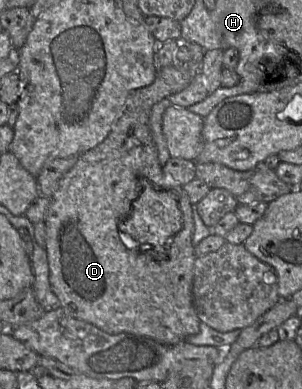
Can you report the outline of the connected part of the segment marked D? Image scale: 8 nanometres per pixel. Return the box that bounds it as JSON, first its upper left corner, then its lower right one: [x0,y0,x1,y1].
[44,64,201,345]

